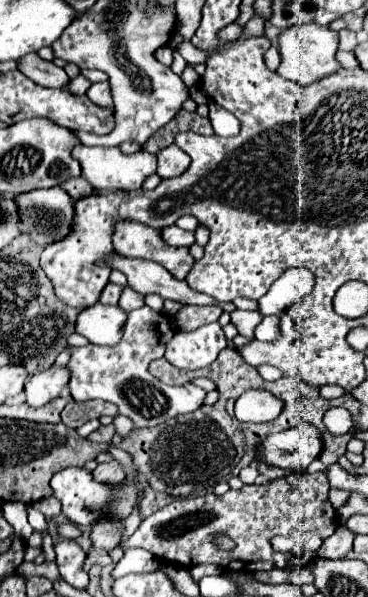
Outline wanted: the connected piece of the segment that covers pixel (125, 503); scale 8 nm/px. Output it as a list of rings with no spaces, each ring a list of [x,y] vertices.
[[[67,467],[61,473],[53,475],[51,489],[53,489],[53,497],[57,497],[61,501],[65,517],[69,521],[73,521],[75,525],[89,527],[95,519],[101,519],[105,513],[113,513],[115,517],[125,519],[131,513],[131,509],[137,505],[139,497],[143,495],[145,481],[139,479],[139,487],[131,485],[129,481],[125,481],[125,485],[121,485],[119,491],[113,491],[113,487],[109,487],[109,485],[101,485],[101,483],[93,481],[93,475],[87,469],[83,469],[83,467]]]

